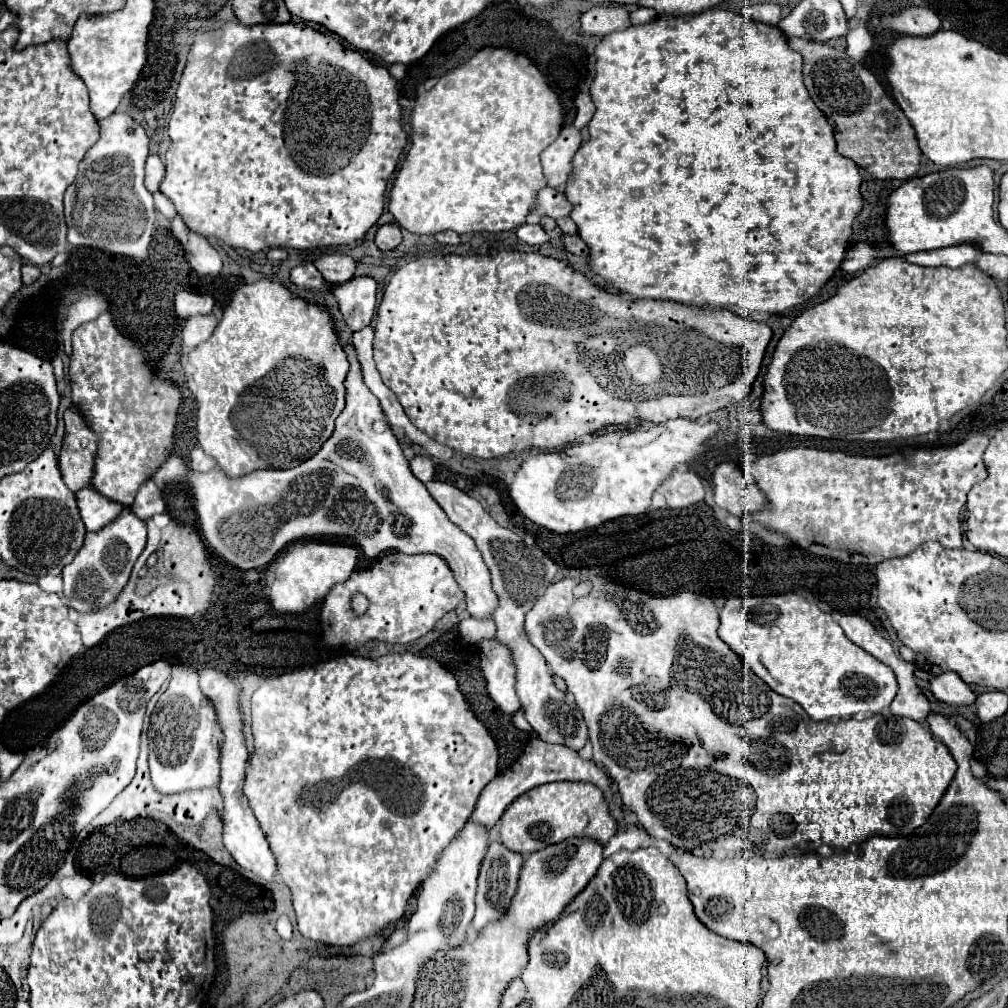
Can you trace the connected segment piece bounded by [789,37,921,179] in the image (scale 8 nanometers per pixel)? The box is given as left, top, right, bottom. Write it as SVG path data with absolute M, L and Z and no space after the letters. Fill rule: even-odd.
M789 39L791 49L799 51L803 55L803 77L805 87L815 101L815 105L825 113L827 121L833 127L837 149L841 155L853 159L859 167L867 169L875 179L911 179L919 171L921 163L921 149L917 145L917 135L913 125L909 125L909 119L901 113L899 105L885 93L883 85L877 81L877 77L863 65L853 63L845 51L837 51L835 47L827 43L813 43L807 39Z

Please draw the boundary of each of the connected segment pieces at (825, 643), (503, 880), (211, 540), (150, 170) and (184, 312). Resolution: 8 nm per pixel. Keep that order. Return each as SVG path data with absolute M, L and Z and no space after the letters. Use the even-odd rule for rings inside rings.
M797 593L773 596L727 597L721 609L719 637L747 663L747 667L761 677L775 693L797 701L811 719L823 721L831 717L845 717L855 713L881 713L891 705L897 691L897 679L891 667L857 647L847 639L837 621L815 603Z
M491 841L487 847L487 853L483 857L481 863L481 871L479 871L479 889L477 889L477 909L475 909L475 917L473 917L473 927L477 931L481 931L485 925L499 921L501 917L507 915L509 905L513 901L513 895L517 891L517 881L519 881L519 873L521 873L521 865L523 865L523 857L515 851L509 851L507 847L503 847L503 843L499 841Z
M343 343L343 349L349 357L351 369L345 379L347 389L347 405L341 411L341 415L335 419L335 431L325 441L325 445L319 449L317 455L303 461L301 465L293 469L259 469L239 479L227 479L219 471L207 471L199 473L193 471L179 455L169 455L169 459L157 469L153 475L153 481L159 489L165 485L181 485L191 493L195 513L199 515L201 533L211 551L217 555L229 555L223 557L227 563L231 563L237 569L249 571L249 569L265 569L279 551L283 551L289 543L301 541L301 539L345 539L353 545L357 545L367 559L377 557L385 549L397 549L401 553L437 553L449 561L449 567L453 569L455 579L459 581L461 589L467 593L467 611L473 619L491 619L499 599L491 585L491 573L483 561L481 551L477 549L473 537L469 537L465 531L461 531L445 511L433 501L431 493L427 491L425 483L419 481L409 467L407 457L403 455L403 449L391 429L391 425L385 419L383 407L379 399L369 391L369 387L363 381L361 363L357 359L357 351L351 343Z
M149 155L147 157L145 173L147 173L147 187L149 187L149 191L159 191L159 185L161 185L163 175L165 175L165 165L163 165L159 155Z
M181 291L175 295L175 313L181 321L195 315L209 315L211 309L213 309L211 295L197 295L189 291Z

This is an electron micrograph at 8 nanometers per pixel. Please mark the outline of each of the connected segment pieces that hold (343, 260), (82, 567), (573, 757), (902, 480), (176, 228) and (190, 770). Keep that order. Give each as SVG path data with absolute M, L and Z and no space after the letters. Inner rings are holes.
M327 253L315 259L315 267L329 285L349 281L355 275L355 261L343 253Z
M123 511L117 521L109 523L105 529L97 533L87 533L85 543L75 555L75 559L63 569L63 593L71 609L79 613L91 613L95 609L109 607L123 587L129 583L131 569L141 555L147 541L147 529L141 519L137 519L131 511Z
M533 737L527 745L527 749L523 751L523 755L505 771L505 773L499 773L479 795L479 801L475 805L475 811L471 815L471 821L485 827L485 829L495 829L495 825L499 823L503 811L507 809L507 805L517 799L519 795L523 795L525 791L533 789L533 787L539 787L543 783L551 783L551 777L553 781L587 781L587 783L593 783L597 785L603 793L605 793L605 799L607 799L607 805L609 805L609 813L611 817L617 821L617 825L621 829L627 829L629 823L625 821L625 809L623 805L617 805L615 803L615 795L613 791L609 789L611 787L611 781L609 781L609 775L595 763L595 761L589 761L589 759L583 759L579 755L579 751L575 749L569 749L567 745L555 745L555 743L545 743L541 741L539 737Z
M977 433L954 447L907 448L881 457L859 457L809 447L793 447L773 455L763 455L749 465L747 475L755 479L769 499L769 509L749 513L743 519L759 521L775 531L787 533L787 537L803 549L809 545L825 545L827 549L807 551L813 555L825 553L825 557L839 559L843 563L877 565L885 559L905 557L927 541L939 541L947 549L959 549L963 541L959 513L971 487L987 477L987 469L983 465L983 451L987 449L987 443L989 437Z
M175 215L175 217L171 219L171 231L173 231L173 235L181 241L181 245L187 245L187 235L189 235L189 229L187 229L185 221L183 221L179 215Z
M173 667L169 687L159 697L151 715L147 737L151 781L159 793L173 795L195 789L219 789L223 729L213 703L199 689L193 667Z

